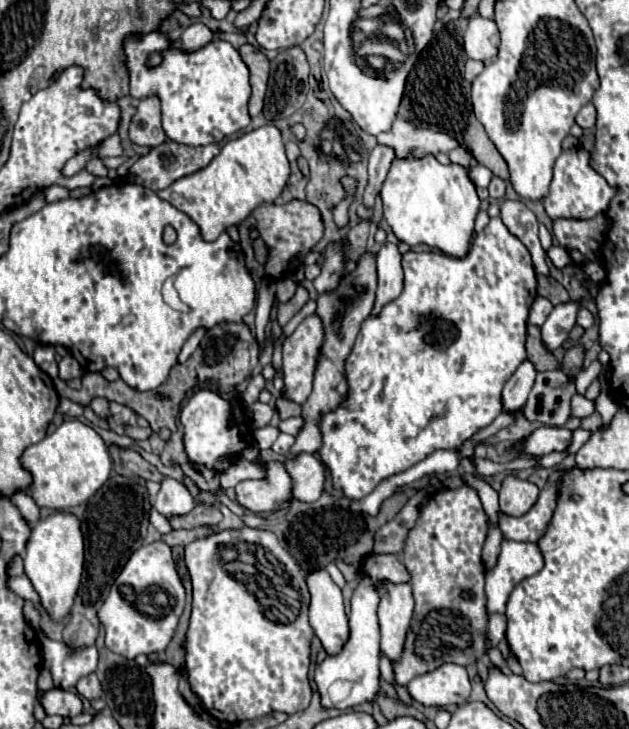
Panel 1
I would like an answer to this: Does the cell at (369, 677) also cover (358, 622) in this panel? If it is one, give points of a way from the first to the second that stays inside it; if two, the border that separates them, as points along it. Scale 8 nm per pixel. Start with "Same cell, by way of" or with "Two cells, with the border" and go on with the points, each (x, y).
Same cell, by way of (360, 650)

